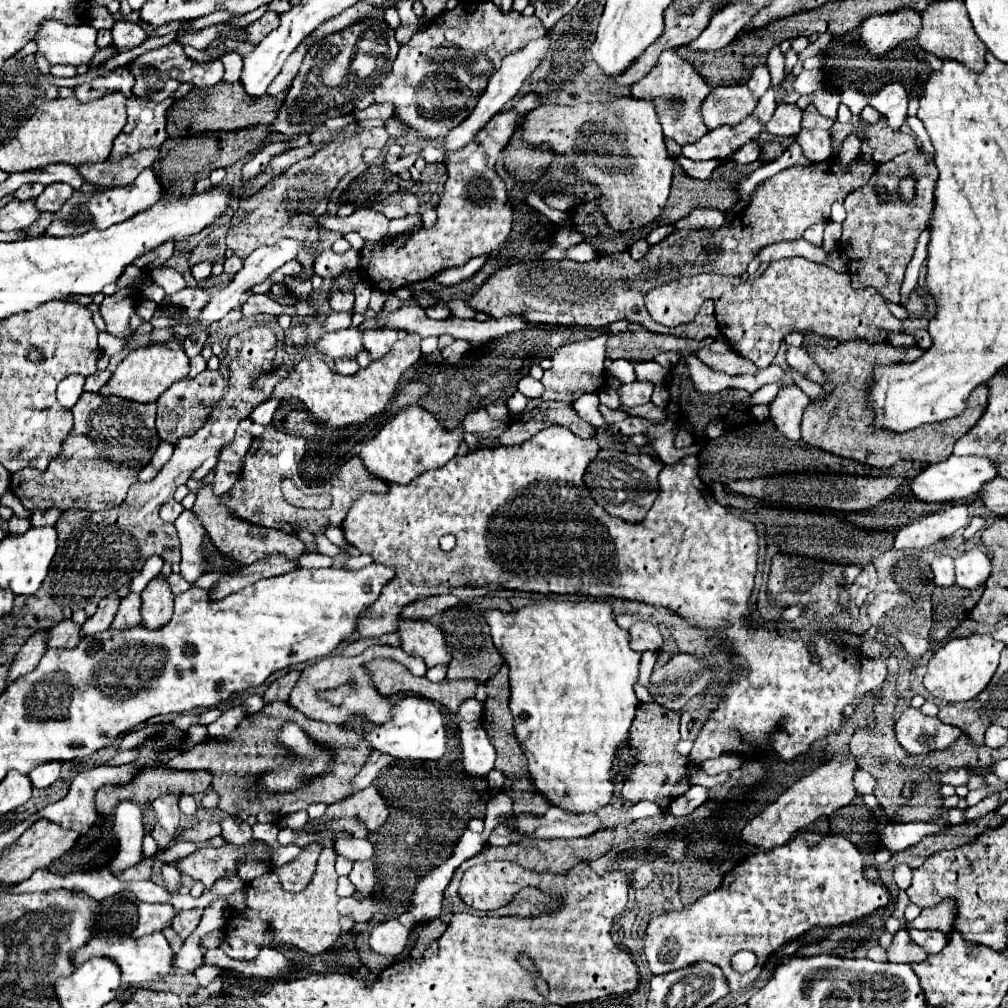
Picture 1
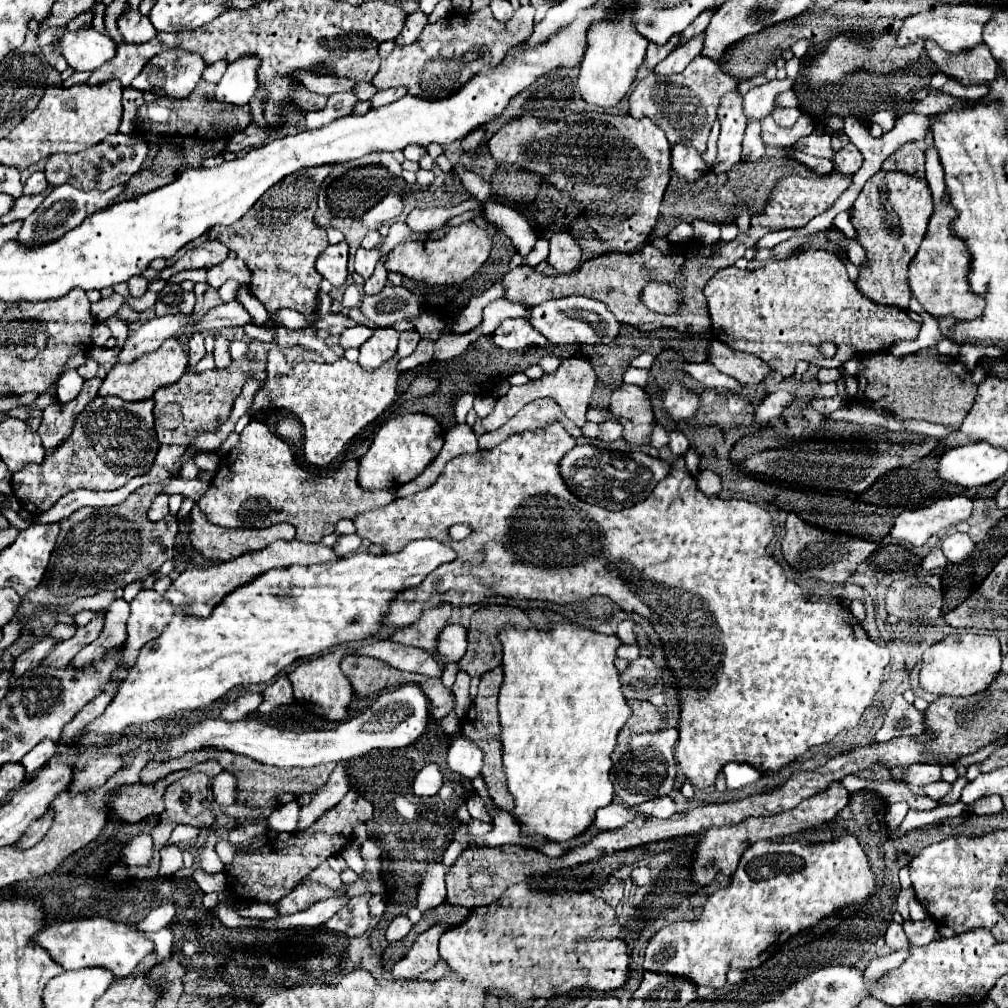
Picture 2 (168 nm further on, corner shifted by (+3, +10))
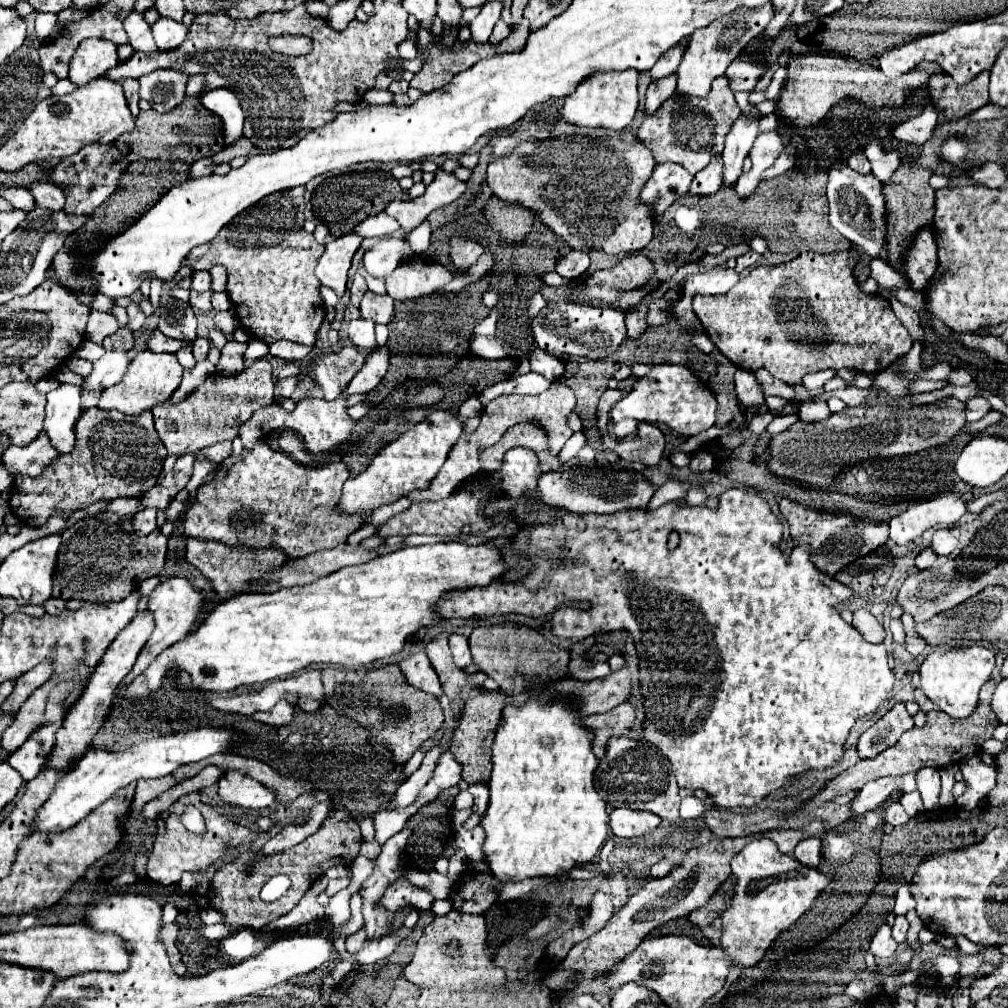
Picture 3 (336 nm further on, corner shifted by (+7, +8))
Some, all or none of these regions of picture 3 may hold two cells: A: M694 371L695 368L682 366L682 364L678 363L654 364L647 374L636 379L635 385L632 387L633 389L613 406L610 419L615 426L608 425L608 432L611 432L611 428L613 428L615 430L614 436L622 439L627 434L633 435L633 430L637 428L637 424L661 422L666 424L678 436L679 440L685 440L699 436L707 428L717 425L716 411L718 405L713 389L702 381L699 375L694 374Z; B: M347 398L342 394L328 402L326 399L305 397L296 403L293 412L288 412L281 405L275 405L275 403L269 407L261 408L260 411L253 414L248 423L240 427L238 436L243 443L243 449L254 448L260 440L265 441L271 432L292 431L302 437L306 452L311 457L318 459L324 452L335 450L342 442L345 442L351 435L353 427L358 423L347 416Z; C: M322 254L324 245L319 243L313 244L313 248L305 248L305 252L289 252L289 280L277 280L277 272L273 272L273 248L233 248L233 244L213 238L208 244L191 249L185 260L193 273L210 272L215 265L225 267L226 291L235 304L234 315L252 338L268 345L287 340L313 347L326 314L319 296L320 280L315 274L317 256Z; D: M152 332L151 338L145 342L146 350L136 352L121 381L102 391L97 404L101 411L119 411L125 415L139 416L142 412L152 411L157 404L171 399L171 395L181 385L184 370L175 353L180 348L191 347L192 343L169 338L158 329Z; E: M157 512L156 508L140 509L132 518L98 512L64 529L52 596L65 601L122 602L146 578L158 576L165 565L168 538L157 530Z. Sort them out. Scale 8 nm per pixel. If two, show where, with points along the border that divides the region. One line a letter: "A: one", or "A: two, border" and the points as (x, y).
A: one
B: one
C: one
D: two, border (146, 349), (160, 352), (174, 354)
E: two, border (131, 518), (133, 530), (140, 536), (147, 535), (156, 529)

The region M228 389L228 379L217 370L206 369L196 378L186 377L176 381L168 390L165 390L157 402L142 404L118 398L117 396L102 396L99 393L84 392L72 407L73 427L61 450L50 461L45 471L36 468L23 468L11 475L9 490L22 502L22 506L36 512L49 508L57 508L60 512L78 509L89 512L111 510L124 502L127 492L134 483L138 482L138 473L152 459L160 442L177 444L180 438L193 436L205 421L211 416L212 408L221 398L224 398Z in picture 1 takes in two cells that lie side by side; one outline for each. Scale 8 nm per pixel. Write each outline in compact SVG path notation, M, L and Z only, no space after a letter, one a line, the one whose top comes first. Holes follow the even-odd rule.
M206 369L196 378L186 377L176 381L168 390L165 390L158 398L156 431L161 442L177 444L180 438L193 436L205 421L211 416L212 408L221 398L224 398L228 389L228 379L224 378L217 370Z
M84 392L72 407L73 427L61 450L50 461L45 471L36 468L23 468L11 475L9 490L22 502L22 506L36 512L49 508L57 508L60 512L78 509L89 512L111 510L124 502L127 492L138 482L138 473L152 459L160 445L160 437L156 431L157 404L150 402L142 404L118 398L117 396L102 396L99 393Z

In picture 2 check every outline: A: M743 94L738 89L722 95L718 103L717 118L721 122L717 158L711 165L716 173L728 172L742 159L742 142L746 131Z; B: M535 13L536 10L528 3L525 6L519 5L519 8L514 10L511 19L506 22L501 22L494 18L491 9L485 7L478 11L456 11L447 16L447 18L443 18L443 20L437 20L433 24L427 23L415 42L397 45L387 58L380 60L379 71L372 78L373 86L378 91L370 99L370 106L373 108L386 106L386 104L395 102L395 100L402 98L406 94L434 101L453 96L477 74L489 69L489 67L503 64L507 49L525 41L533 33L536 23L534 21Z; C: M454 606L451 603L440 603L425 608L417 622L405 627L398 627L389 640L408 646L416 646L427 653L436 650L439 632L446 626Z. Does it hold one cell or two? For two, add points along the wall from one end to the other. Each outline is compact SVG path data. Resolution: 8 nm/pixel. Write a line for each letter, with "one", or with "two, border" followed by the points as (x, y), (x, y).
A: one
B: two, border (378, 90), (385, 87), (401, 86), (405, 89), (406, 93)
C: one

